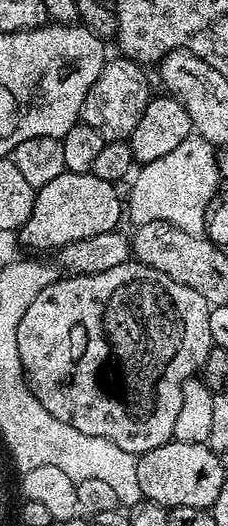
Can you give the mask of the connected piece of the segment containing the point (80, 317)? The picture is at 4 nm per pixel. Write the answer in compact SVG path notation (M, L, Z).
M137 261L116 265L116 269L104 269L104 273L70 275L60 278L52 285L48 285L48 289L43 289L32 300L32 305L28 305L28 310L20 321L16 345L20 348L22 374L26 376L26 382L36 397L36 401L40 401L40 405L44 405L44 409L48 409L48 413L52 413L52 417L72 425L72 429L80 429L80 433L88 433L92 437L104 437L108 441L112 441L112 445L120 445L120 449L124 449L136 457L143 455L174 439L174 426L176 417L180 415L184 381L195 378L201 372L212 346L208 333L210 309L211 306L204 301L204 297L200 297L200 293L188 289L188 285L180 285L176 281L172 281L172 277Z

